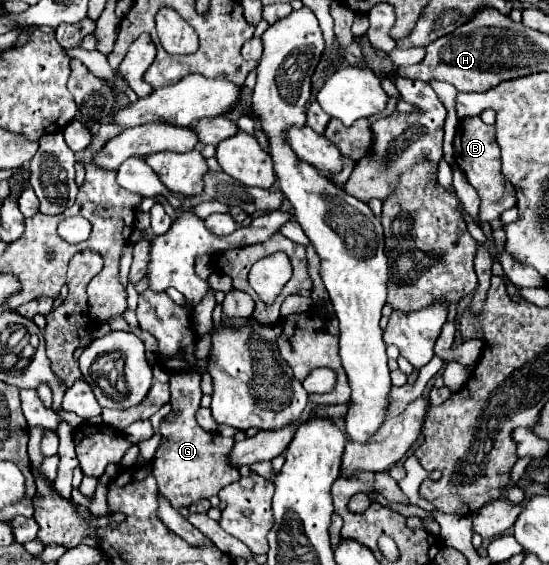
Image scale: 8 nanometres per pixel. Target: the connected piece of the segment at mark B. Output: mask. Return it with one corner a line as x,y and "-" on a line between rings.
466,117
458,123
454,137
454,159
464,171
468,183
478,191
480,197
480,223
500,219
500,215
516,205
516,189
506,177
502,177
500,165
500,147
496,143
496,129
482,123
480,117

